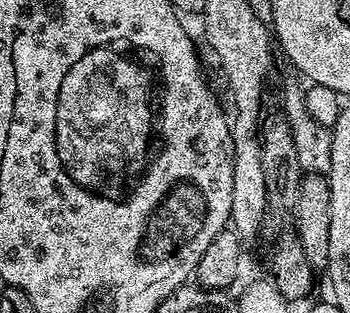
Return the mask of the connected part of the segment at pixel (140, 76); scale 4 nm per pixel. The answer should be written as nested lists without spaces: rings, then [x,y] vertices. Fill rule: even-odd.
[[[107,38],[89,44],[77,58],[65,68],[63,98],[65,118],[53,118],[53,134],[59,134],[59,160],[63,176],[85,196],[105,200],[117,206],[129,204],[151,168],[167,152],[165,136],[165,94],[167,78],[163,70],[163,58],[149,46],[143,46],[131,38]]]

